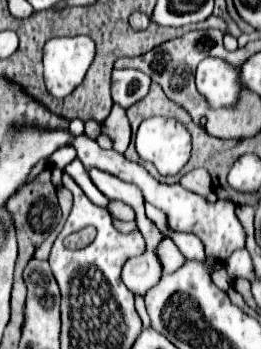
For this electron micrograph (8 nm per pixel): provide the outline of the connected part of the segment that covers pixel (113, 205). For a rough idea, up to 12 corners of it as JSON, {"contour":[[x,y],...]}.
{"contour":[[110,202],[110,214],[118,220],[134,220],[124,202]]}

